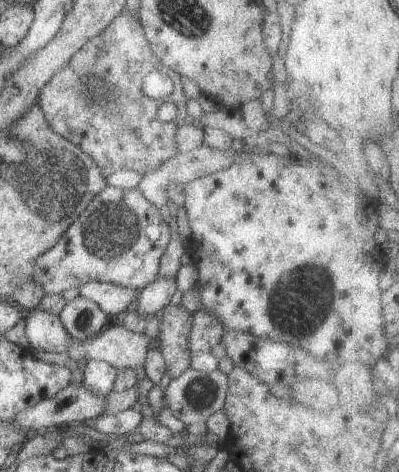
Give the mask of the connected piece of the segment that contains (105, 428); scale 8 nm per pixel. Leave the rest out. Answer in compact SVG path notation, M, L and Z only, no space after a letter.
M128 408L120 413L108 413L85 421L86 430L94 429L100 433L106 433L112 438L131 434L136 431L142 421L143 415L133 408Z

